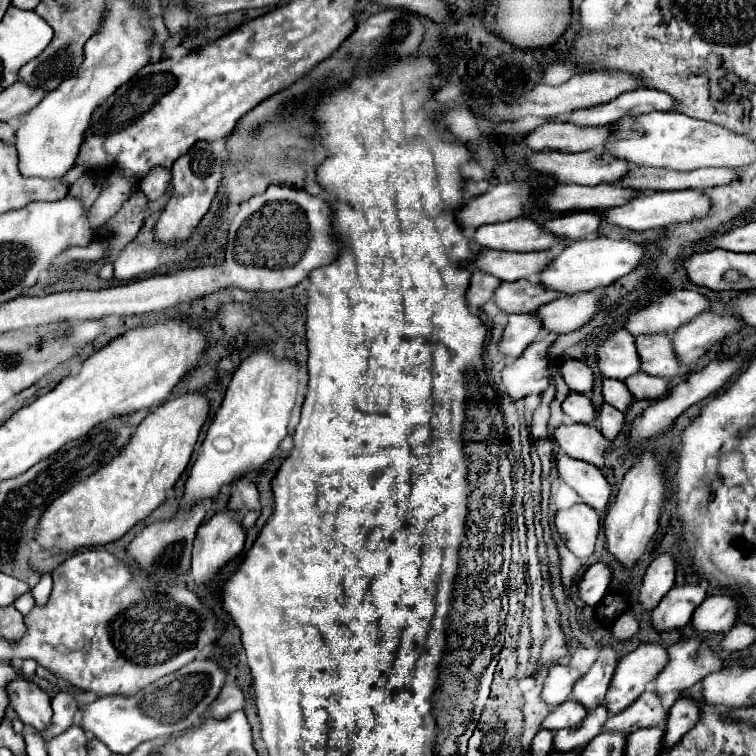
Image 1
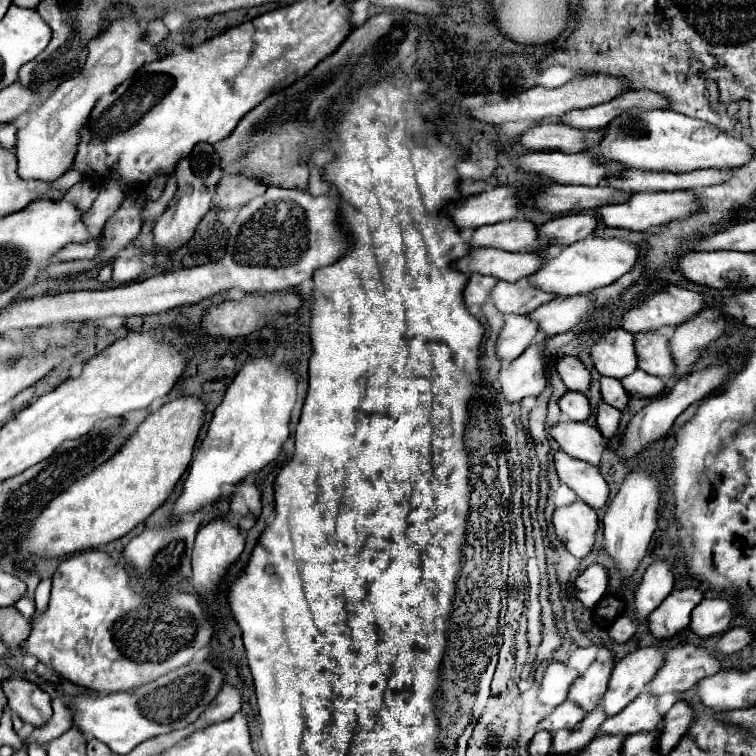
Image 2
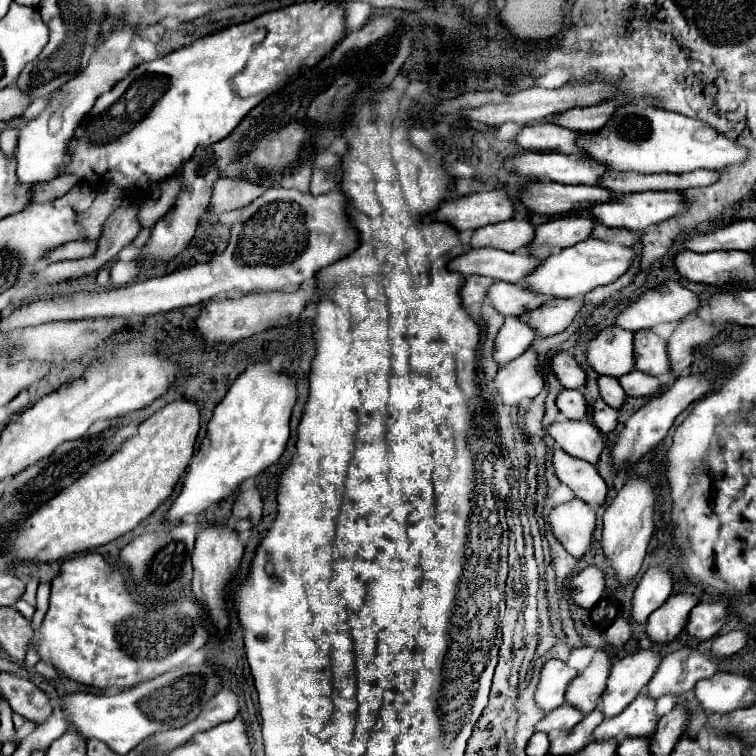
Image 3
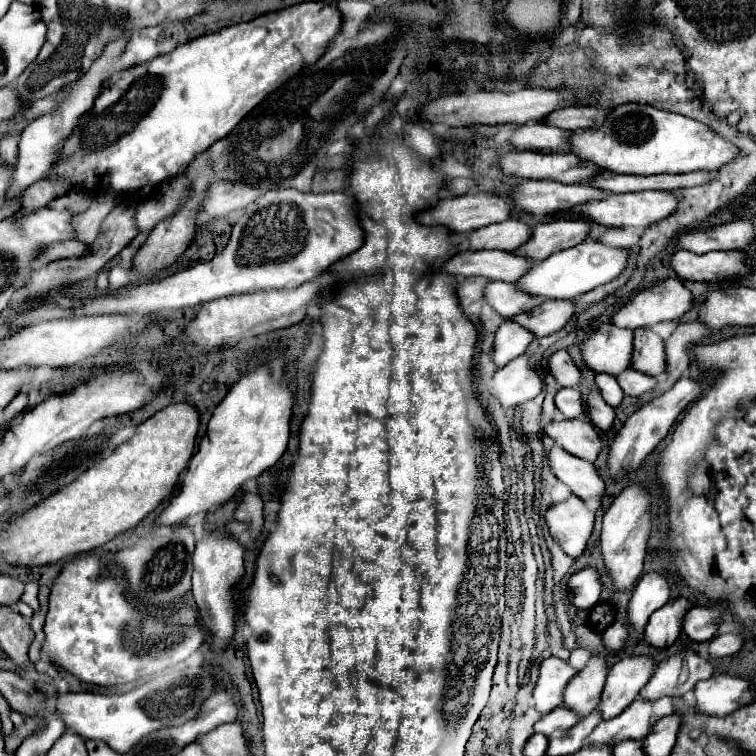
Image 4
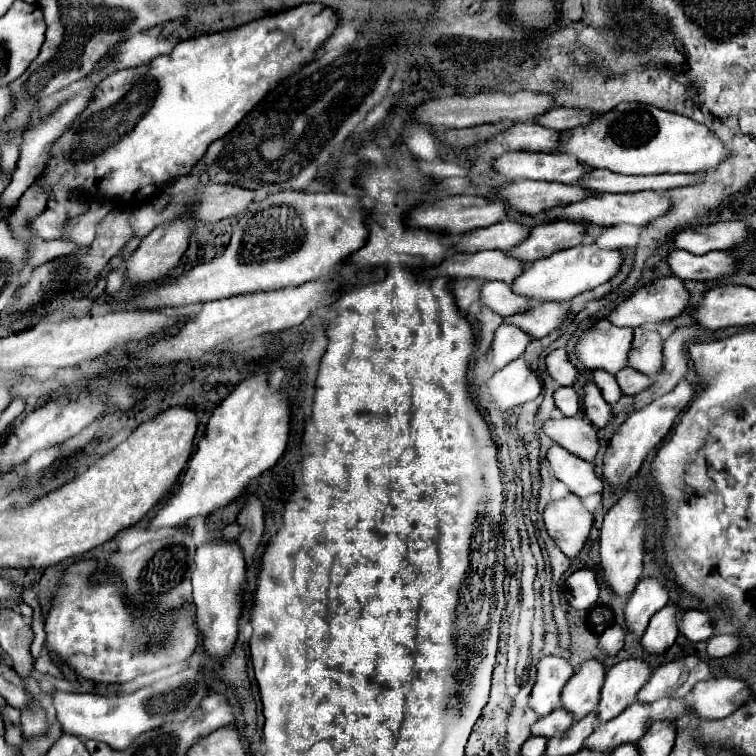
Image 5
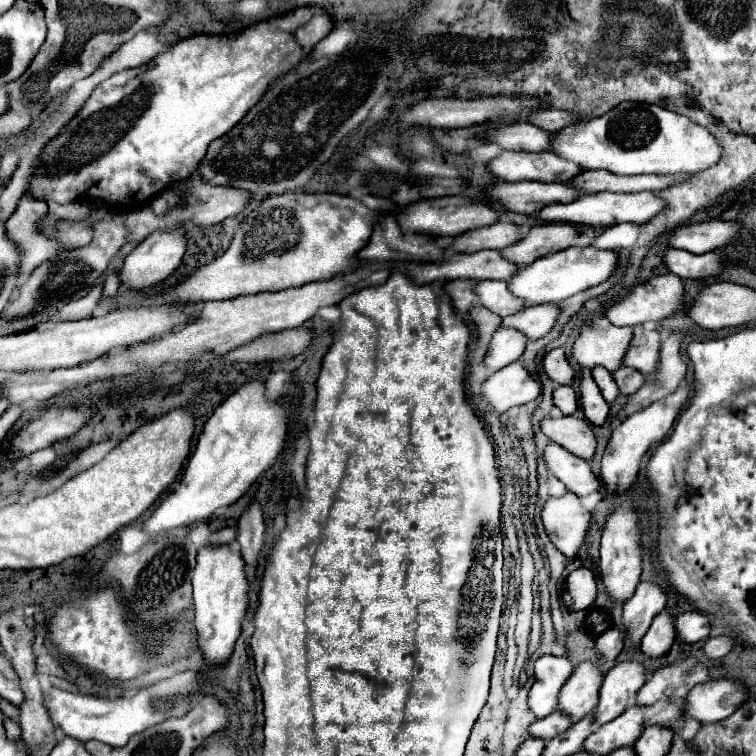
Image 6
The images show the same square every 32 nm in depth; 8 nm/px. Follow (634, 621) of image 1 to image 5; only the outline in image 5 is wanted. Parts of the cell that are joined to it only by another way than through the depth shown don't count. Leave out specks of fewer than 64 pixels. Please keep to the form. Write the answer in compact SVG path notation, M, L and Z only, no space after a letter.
M612 626L600 636L598 646L600 646L600 650L604 650L606 656L616 656L624 646L624 636L626 636L626 632L620 626Z

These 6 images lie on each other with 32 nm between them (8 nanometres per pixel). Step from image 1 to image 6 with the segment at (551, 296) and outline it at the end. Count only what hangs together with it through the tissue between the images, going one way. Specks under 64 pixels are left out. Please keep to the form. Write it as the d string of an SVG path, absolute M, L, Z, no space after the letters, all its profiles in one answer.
M482 280L476 284L476 296L484 308L498 314L500 318L506 318L524 306L524 302L520 298L510 294L506 282Z

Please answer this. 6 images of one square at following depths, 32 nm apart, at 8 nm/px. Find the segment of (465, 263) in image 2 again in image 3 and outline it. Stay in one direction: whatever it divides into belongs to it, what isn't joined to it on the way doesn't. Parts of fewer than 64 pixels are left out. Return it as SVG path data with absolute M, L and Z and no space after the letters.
M478 248L468 250L448 262L448 270L460 276L488 276L504 282L520 282L530 274L540 260L524 252L504 252L496 248Z

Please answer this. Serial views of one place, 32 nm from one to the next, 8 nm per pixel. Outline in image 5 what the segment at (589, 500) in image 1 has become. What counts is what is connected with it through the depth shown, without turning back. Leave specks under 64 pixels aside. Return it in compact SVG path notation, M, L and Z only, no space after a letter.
M552 444L546 452L546 460L548 466L552 470L552 474L562 480L570 492L574 492L576 496L584 498L596 492L602 492L602 480L594 474L594 468L590 462L566 452L562 446Z

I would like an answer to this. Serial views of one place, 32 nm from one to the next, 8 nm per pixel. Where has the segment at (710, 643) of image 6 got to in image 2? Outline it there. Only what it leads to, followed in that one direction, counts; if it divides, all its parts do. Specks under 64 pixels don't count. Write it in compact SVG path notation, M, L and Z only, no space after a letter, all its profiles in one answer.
M734 628L734 630L728 630L716 642L716 650L722 654L732 654L732 652L742 650L748 642L750 642L750 632L746 628Z

